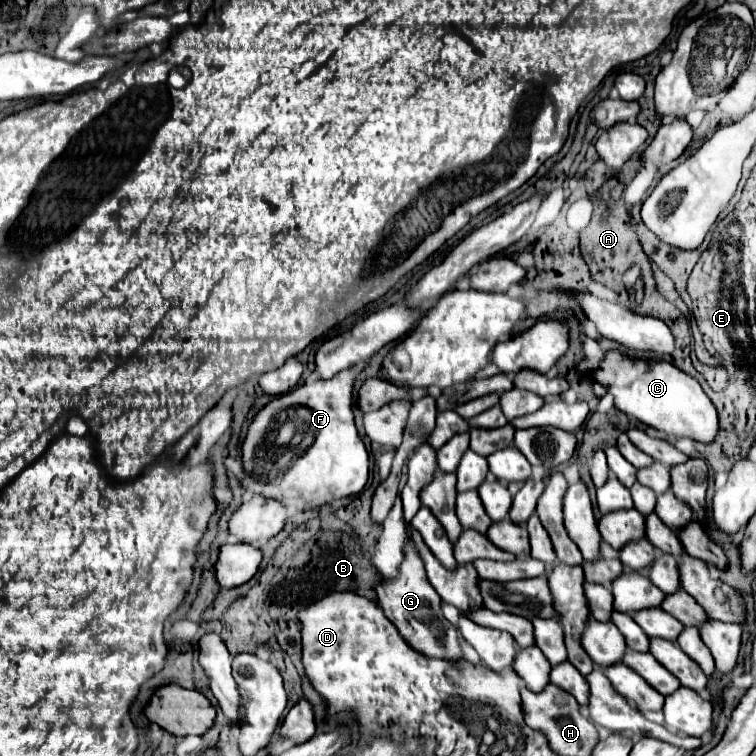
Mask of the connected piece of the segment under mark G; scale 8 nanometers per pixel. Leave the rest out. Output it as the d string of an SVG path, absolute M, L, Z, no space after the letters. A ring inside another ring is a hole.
M407 542L407 554L399 570L399 578L393 582L381 582L377 586L377 596L379 596L379 606L383 608L385 616L395 624L403 640L417 652L431 656L431 658L441 658L449 662L463 660L463 652L457 640L457 628L443 616L441 612L441 598L435 594L433 586L425 578L423 562L417 554L417 550Z

